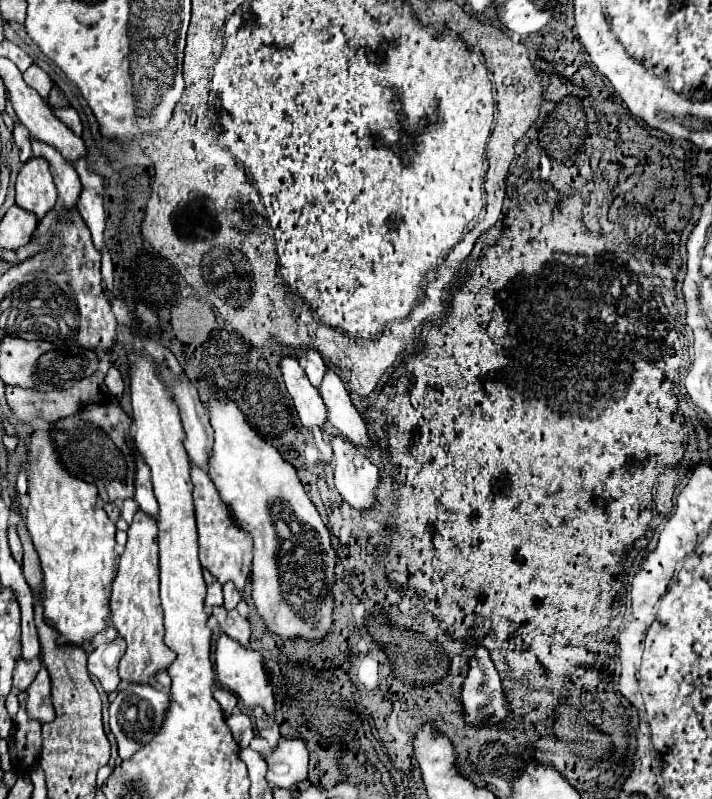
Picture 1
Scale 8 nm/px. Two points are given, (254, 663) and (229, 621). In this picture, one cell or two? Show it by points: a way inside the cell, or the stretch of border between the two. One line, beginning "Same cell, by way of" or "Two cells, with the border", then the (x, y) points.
Two cells, with the border (221, 633), (225, 633), (228, 637), (231, 637), (232, 639), (234, 639), (234, 641), (237, 641), (240, 645), (249, 645)

